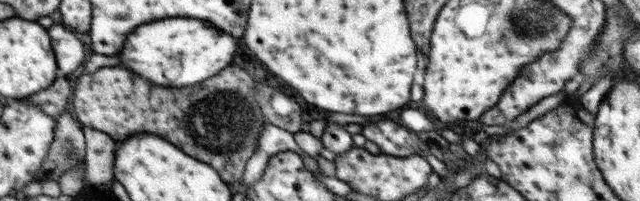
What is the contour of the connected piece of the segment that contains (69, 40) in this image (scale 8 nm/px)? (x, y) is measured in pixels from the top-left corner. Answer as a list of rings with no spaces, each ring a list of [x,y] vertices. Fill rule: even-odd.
[[[54,25],[50,27],[50,37],[52,37],[52,47],[56,53],[58,69],[62,73],[72,73],[84,63],[84,45],[77,32],[69,27]]]

